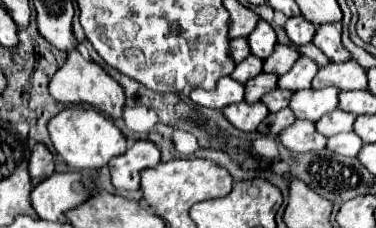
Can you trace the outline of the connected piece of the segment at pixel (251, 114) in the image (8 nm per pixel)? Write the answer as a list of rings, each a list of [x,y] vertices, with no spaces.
[[[242,101],[242,103],[236,103],[236,105],[228,105],[224,109],[224,115],[226,119],[240,131],[256,131],[260,121],[268,115],[268,107],[258,101],[254,105]]]

